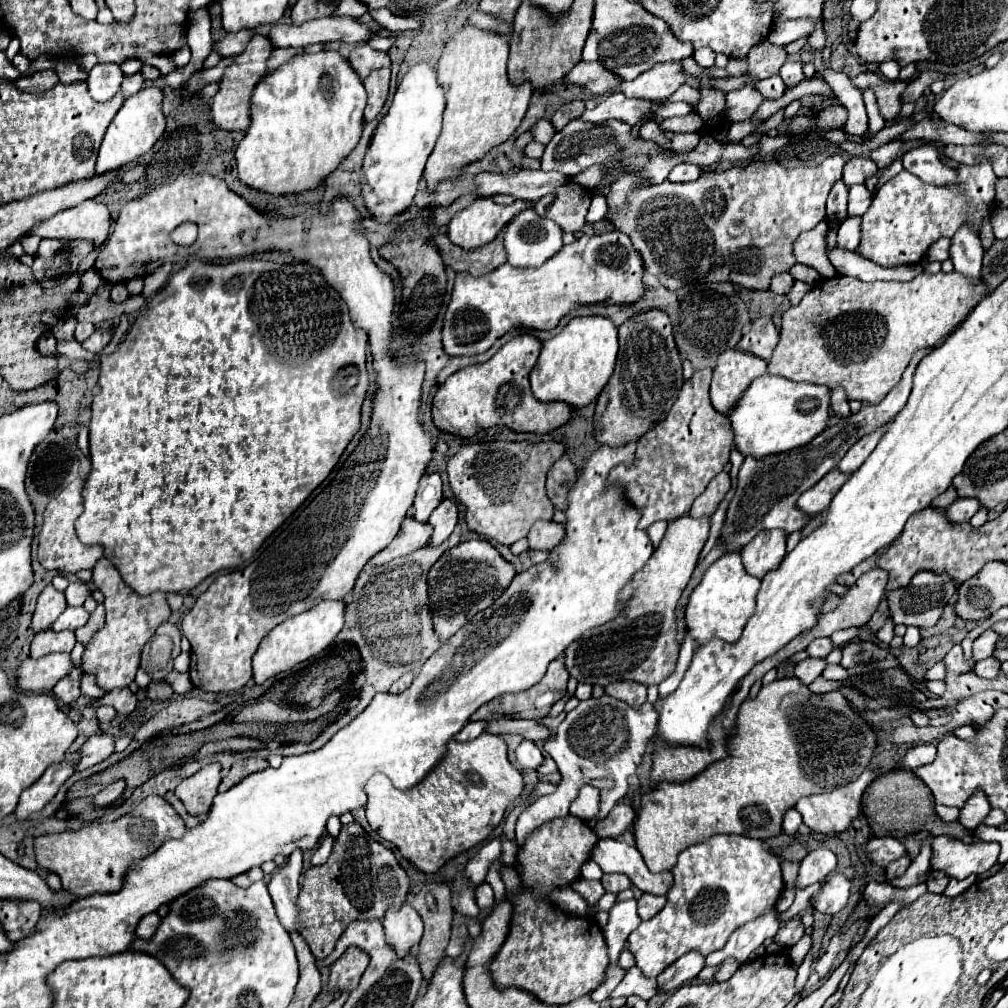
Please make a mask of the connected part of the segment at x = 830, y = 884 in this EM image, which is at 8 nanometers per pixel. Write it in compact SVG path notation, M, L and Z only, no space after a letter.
M833 875L823 881L821 893L813 899L813 909L827 915L837 915L847 905L849 895L851 895L851 881L845 875Z

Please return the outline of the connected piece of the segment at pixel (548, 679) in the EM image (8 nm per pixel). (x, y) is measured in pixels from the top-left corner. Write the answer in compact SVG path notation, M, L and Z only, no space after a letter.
M557 657L549 663L549 669L539 685L533 685L531 689L515 695L501 697L497 713L511 719L541 719L549 715L551 707L565 695L567 679L567 667L563 659Z

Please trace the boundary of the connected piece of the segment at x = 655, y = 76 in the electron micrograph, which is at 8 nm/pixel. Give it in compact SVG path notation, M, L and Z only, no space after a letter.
M659 63L639 75L633 81L619 83L619 91L627 97L639 97L649 101L661 101L667 99L671 93L675 93L685 83L685 73L681 69L681 63Z

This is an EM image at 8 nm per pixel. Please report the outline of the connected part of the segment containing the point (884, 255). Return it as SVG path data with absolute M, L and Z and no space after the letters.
M987 159L975 165L959 164L959 187L947 189L927 185L909 171L901 171L887 183L883 183L875 195L867 213L861 217L861 243L857 253L881 267L915 265L929 247L941 237L953 237L965 219L973 219L973 227L980 235L985 209L995 201L995 173Z

